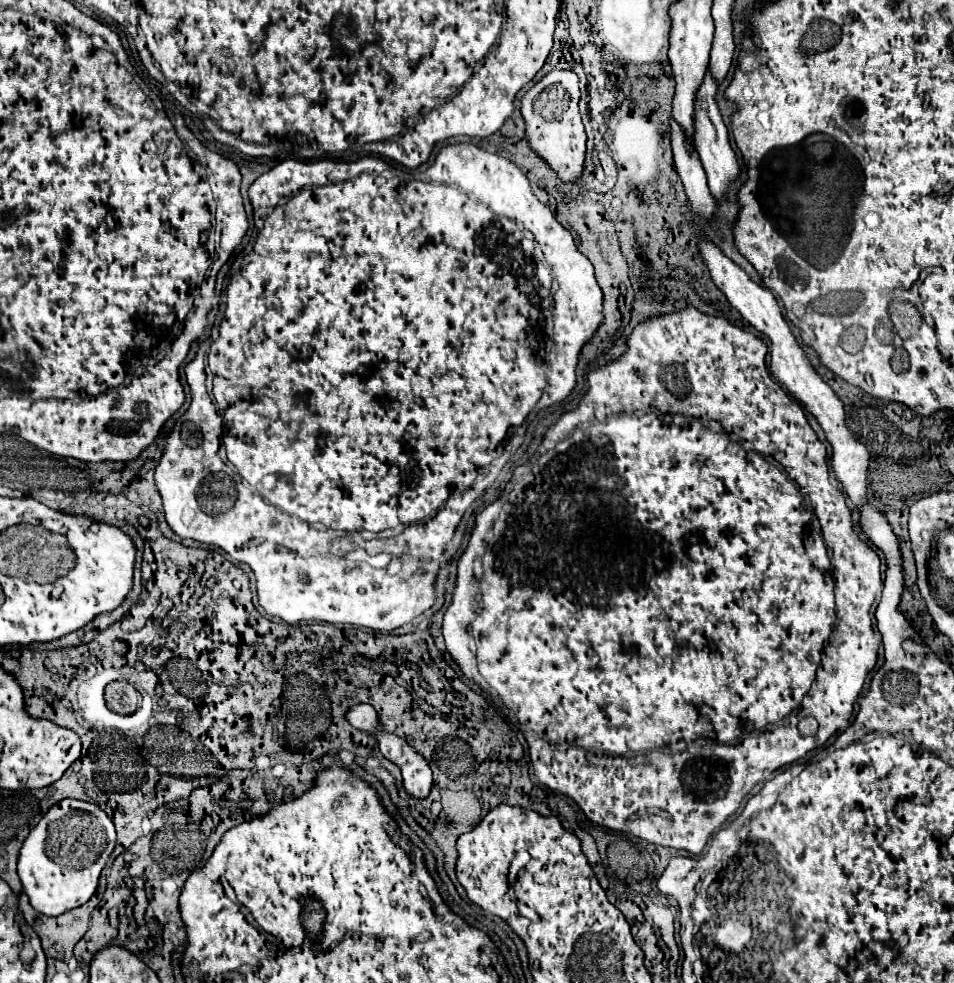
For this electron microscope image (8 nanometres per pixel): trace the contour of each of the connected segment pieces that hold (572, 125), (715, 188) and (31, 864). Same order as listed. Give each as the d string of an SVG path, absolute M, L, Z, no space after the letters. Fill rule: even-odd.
M550 71L534 87L530 87L522 101L520 113L526 123L526 139L530 149L546 161L554 175L562 183L576 183L584 175L584 151L586 151L586 133L578 113L578 77L574 71Z
M706 71L704 81L696 91L694 133L692 133L692 137L694 137L694 143L696 143L696 151L700 155L700 161L704 165L704 171L708 175L708 187L710 187L710 191L716 199L722 199L722 195L728 189L728 183L732 183L738 177L740 169L738 169L736 155L734 155L734 151L730 147L730 141L728 141L728 129L722 121L722 115L720 115L718 107L716 107L716 87L718 87L718 81L712 77L710 71Z
M62 799L50 807L28 839L24 839L18 855L18 875L30 905L48 917L58 917L84 905L98 887L100 871L114 851L114 843L114 823L96 803Z

